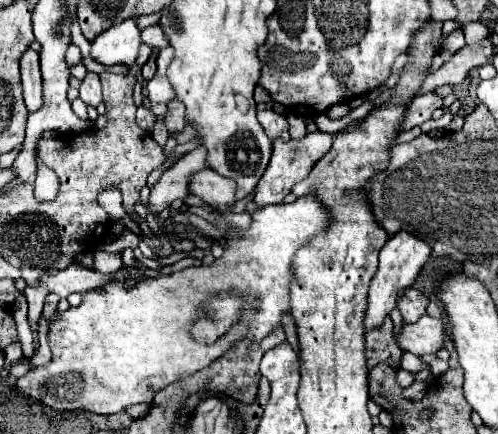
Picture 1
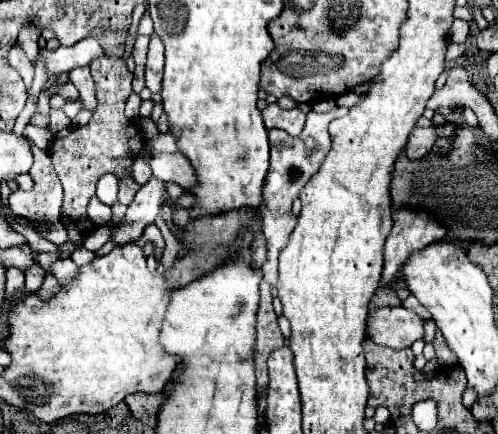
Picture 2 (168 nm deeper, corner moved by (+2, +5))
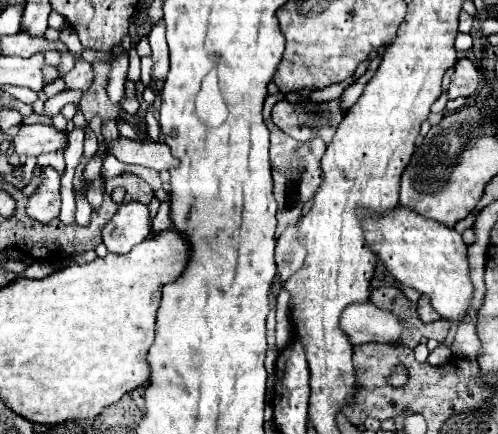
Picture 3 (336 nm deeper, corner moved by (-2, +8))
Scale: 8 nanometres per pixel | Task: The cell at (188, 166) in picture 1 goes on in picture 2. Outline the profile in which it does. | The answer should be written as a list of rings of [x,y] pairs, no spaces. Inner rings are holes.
[[[150,179],[146,185],[140,187],[140,191],[136,193],[134,201],[130,203],[124,219],[120,221],[120,225],[112,227],[112,241],[116,245],[128,245],[136,239],[142,237],[144,229],[154,223],[160,205],[164,201],[164,183],[160,179]]]

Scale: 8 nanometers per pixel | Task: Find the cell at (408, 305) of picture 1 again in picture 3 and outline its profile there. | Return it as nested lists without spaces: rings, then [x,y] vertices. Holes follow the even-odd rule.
[[[420,296],[420,300],[418,300],[418,318],[420,318],[424,324],[434,322],[434,320],[440,318],[440,314],[434,312],[434,308],[430,306],[430,300],[428,300],[426,296]]]

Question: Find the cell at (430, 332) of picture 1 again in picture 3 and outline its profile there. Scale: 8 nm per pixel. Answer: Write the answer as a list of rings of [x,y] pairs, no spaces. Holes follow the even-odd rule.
[[[364,302],[364,304],[350,304],[342,312],[340,328],[348,334],[352,344],[364,344],[364,342],[392,344],[400,340],[404,320],[390,310],[378,308],[372,302]]]

